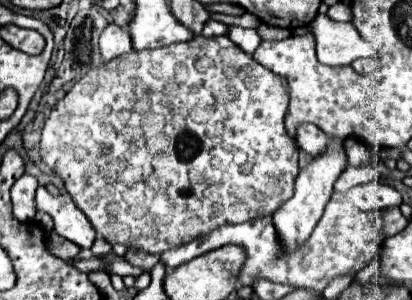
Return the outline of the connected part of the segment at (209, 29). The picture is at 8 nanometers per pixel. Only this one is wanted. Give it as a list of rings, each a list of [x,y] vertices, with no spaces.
[[[210,18],[210,20],[206,20],[202,32],[206,32],[206,36],[218,36],[218,34],[226,34],[228,32],[228,26]]]

